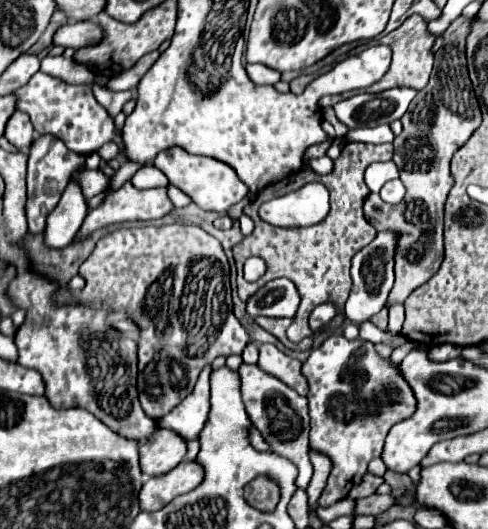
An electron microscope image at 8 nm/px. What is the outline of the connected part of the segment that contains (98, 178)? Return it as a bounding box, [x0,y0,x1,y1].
[72,168,108,200]

